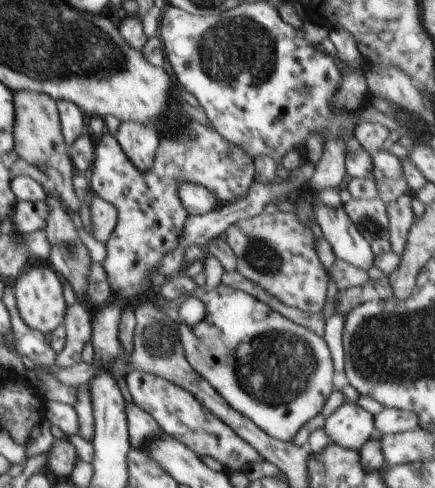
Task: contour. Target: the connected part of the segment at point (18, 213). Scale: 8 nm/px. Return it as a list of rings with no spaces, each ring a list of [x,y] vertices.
[[[17,200],[12,206],[12,226],[16,234],[24,236],[44,229],[48,218],[48,204],[44,201],[25,202]]]

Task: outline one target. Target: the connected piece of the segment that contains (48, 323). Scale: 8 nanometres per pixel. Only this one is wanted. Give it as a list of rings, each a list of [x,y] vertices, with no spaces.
[[[32,262],[13,282],[16,306],[22,321],[41,335],[50,334],[64,321],[66,302],[58,274],[47,262]]]

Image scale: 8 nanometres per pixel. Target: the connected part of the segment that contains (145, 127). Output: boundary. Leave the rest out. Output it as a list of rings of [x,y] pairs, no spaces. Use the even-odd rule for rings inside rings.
[[[121,122],[116,142],[140,172],[148,172],[152,168],[156,150],[160,144],[160,132],[154,124],[138,124],[138,122]]]

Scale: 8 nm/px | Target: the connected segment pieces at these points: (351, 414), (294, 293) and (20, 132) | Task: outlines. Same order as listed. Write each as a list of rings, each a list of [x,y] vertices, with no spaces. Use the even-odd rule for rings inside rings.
[[[347,401],[326,417],[323,429],[332,443],[356,452],[376,434],[373,415]]]
[[[280,211],[274,212],[274,214],[261,213],[252,219],[238,220],[238,222],[230,224],[224,234],[225,241],[236,256],[236,271],[240,272],[244,278],[258,284],[270,296],[278,298],[286,306],[299,309],[307,314],[321,313],[326,302],[329,278],[319,257],[316,256],[313,230],[309,226],[304,226],[299,218],[296,218],[296,214]]]
[[[20,90],[12,92],[12,104],[14,104],[13,150],[18,154],[18,158],[36,166],[49,177],[52,186],[56,188],[59,200],[66,202],[66,208],[72,215],[80,212],[81,201],[75,194],[72,182],[76,172],[70,160],[69,148],[62,138],[56,101],[38,92]]]

